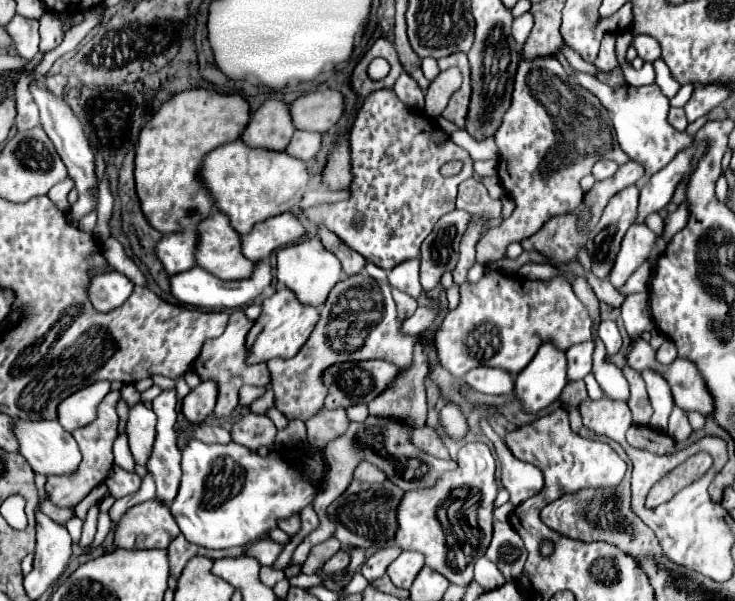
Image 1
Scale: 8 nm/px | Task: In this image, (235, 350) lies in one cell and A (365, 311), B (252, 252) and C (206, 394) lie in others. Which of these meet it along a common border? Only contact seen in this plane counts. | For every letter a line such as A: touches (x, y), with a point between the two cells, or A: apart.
A: touches (269, 373)
B: apart
C: touches (216, 394)

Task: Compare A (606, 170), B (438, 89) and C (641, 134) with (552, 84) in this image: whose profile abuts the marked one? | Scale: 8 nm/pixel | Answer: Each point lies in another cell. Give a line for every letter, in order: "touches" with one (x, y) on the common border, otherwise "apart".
A: touches (604, 158)
B: apart
C: touches (607, 110)

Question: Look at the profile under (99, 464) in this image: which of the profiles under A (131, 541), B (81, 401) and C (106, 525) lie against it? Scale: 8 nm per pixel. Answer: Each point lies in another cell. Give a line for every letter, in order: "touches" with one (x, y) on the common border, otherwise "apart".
A: apart
B: touches (96, 414)
C: apart

